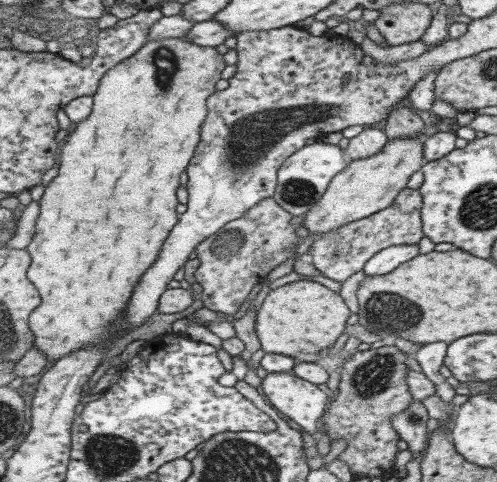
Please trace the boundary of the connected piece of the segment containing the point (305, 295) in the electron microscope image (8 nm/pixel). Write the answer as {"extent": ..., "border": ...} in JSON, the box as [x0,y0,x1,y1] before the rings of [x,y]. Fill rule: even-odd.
{"extent":[255,280,350,362],"border":[[[300,280],[285,284],[271,290],[257,311],[255,332],[260,341],[260,347],[268,354],[284,354],[300,361],[317,362],[329,356],[332,345],[338,337],[348,329],[346,321],[350,316],[350,309],[340,293],[315,282]]]}

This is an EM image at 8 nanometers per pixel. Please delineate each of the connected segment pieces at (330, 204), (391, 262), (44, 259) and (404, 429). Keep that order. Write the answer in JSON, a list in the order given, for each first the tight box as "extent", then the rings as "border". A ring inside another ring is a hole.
[{"extent":[299,133,426,238],"border":[[[418,133],[415,138],[396,138],[389,140],[377,154],[348,160],[348,166],[331,180],[320,200],[308,210],[306,219],[299,228],[308,230],[308,235],[315,234],[313,238],[316,238],[324,232],[362,220],[387,208],[400,191],[406,188],[410,176],[421,170],[426,162],[426,138],[424,133]]]},{"extent":[363,244,420,276],"border":[[[398,244],[388,246],[377,252],[364,265],[363,271],[366,276],[382,276],[398,268],[400,264],[420,254],[418,244]]]},{"extent":[25,37,227,364],"border":[[[183,37],[149,40],[132,56],[120,61],[104,73],[104,77],[100,80],[98,89],[93,95],[91,114],[71,128],[71,132],[66,138],[66,144],[60,150],[58,175],[45,187],[39,201],[39,216],[34,236],[25,248],[31,256],[27,276],[41,298],[40,306],[34,308],[30,314],[29,325],[34,333],[34,345],[42,350],[53,364],[70,352],[81,350],[82,347],[88,345],[108,346],[114,339],[118,340],[122,337],[124,330],[120,328],[120,325],[122,325],[124,309],[132,297],[132,291],[134,291],[136,283],[140,281],[142,273],[158,259],[162,243],[178,223],[179,215],[176,213],[176,205],[179,202],[176,190],[181,186],[182,172],[187,169],[188,163],[195,156],[196,148],[200,144],[202,122],[207,120],[208,115],[207,101],[217,92],[216,83],[222,79],[222,70],[227,66],[222,56],[216,47],[200,46]]]},{"extent":[392,399,429,460],"border":[[[413,399],[408,408],[394,416],[392,426],[398,432],[400,438],[408,443],[408,450],[412,452],[414,460],[421,459],[422,450],[429,443],[428,434],[428,411],[422,401]]]}]

